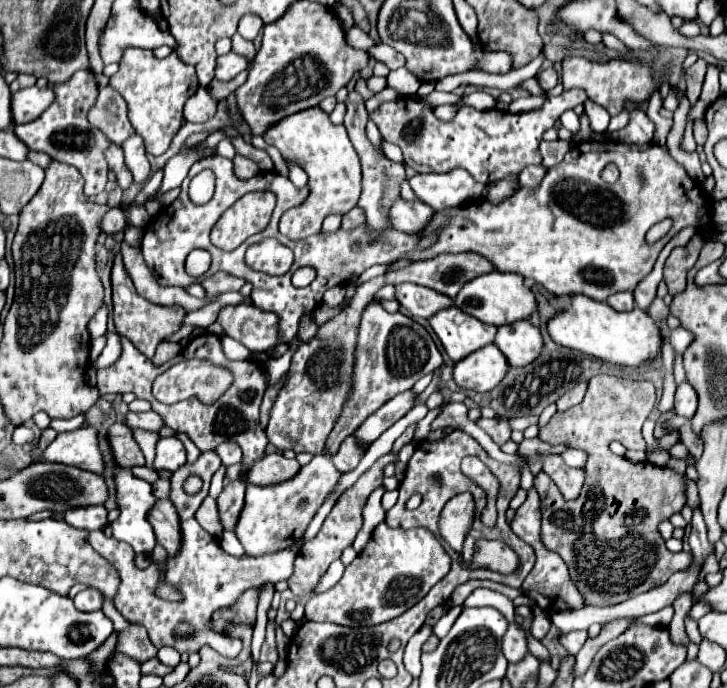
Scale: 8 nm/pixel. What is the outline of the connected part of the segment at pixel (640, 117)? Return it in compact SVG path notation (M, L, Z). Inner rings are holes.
M640 108L630 112L630 124L614 134L610 134L612 140L618 142L626 142L626 144L648 144L654 138L654 122L646 116L646 112L642 112Z

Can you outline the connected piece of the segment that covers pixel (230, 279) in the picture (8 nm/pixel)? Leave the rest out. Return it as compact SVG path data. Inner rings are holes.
M218 272L210 278L204 278L200 286L206 292L206 300L214 300L216 296L220 296L224 292L238 292L244 286L244 280L238 280L226 272Z

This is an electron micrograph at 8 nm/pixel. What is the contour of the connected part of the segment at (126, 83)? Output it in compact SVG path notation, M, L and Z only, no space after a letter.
M126 48L118 64L120 70L110 78L110 86L116 88L128 102L128 118L134 130L144 138L146 152L160 156L168 150L174 134L184 124L184 104L198 90L196 72L184 64L176 52L158 60L152 50L142 48Z

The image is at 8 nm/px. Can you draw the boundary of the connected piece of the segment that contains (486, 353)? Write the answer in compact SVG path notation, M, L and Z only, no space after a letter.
M486 344L480 350L464 356L454 364L454 382L460 388L476 390L476 392L488 392L496 384L502 382L502 376L506 376L506 358L494 344Z

